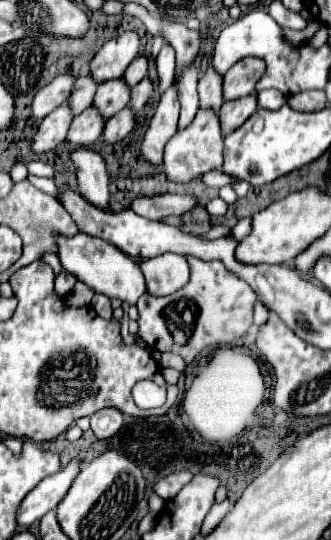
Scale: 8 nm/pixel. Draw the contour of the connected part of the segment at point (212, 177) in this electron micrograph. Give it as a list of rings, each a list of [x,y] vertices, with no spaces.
[[[213,170],[213,172],[207,172],[201,176],[201,182],[205,186],[211,186],[211,188],[221,188],[221,186],[227,186],[231,184],[235,178],[233,176],[227,176],[223,170]]]

